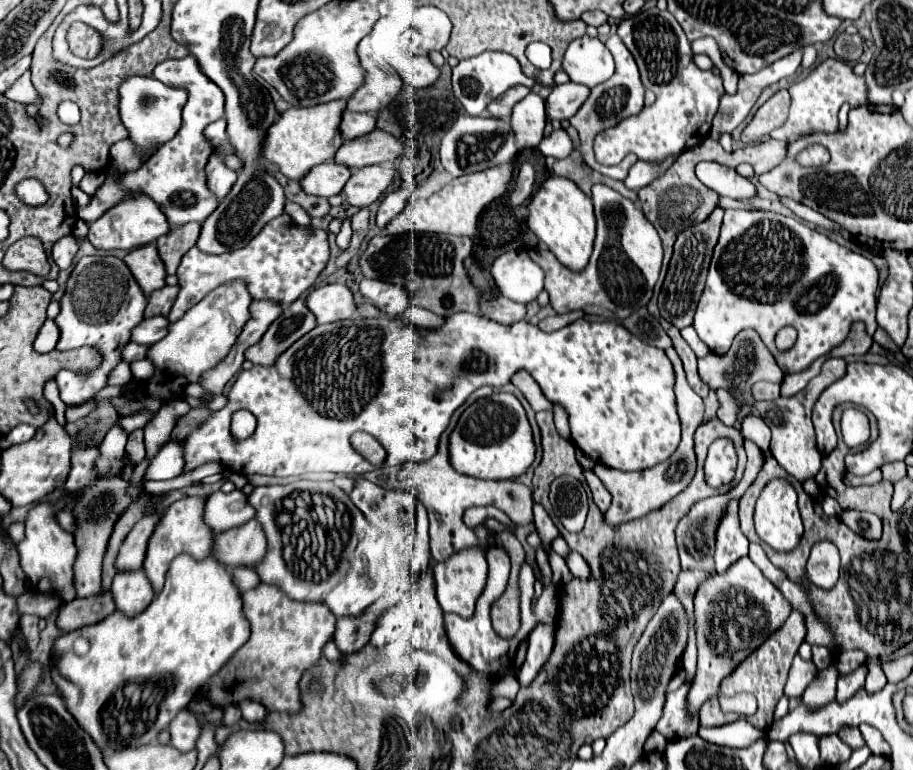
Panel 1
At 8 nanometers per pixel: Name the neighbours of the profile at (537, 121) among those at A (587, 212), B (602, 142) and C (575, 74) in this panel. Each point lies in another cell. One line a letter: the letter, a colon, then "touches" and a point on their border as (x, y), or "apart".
A: apart
B: apart
C: apart

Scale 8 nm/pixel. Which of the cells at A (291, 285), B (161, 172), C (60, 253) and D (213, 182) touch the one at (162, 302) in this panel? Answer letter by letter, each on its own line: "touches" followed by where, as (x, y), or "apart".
A: touches (174, 300)
B: apart
C: apart
D: apart

